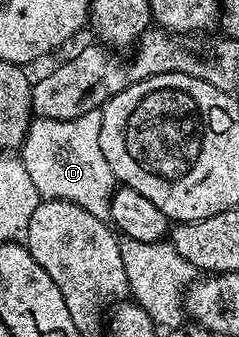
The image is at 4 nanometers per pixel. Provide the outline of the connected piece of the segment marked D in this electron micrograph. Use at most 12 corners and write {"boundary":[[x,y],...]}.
{"boundary":[[99,109],[33,117],[18,157],[41,199],[111,219]]}

